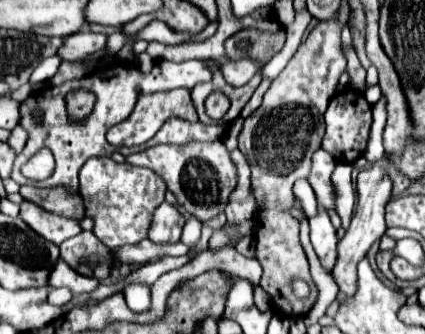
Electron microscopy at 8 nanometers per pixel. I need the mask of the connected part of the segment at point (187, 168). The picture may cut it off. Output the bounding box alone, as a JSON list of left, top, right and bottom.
[126,141,238,221]

